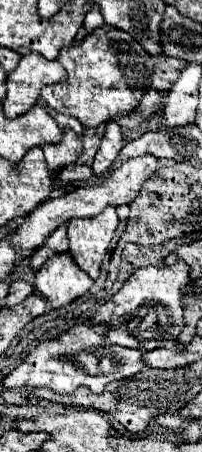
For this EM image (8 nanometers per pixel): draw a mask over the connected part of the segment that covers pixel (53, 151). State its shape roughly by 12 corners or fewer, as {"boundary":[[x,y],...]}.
{"boundary":[[72,129],[58,145],[46,145],[50,177],[74,165],[84,147]]}

